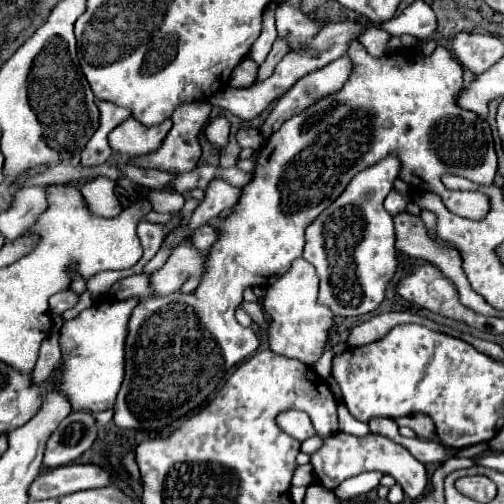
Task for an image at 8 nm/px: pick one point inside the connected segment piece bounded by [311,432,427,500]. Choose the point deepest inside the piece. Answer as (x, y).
(341, 456)

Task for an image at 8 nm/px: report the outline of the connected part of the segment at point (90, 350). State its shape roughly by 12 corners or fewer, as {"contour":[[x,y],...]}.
{"contour":[[99,296],[63,322],[57,388],[73,410],[113,408],[139,300]]}

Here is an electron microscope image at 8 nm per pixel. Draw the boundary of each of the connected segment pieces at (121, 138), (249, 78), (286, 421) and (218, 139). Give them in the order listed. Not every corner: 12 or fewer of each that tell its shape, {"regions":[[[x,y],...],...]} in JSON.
{"regions":[[[127,118],[109,134],[113,152],[139,158],[157,150],[171,128]],[[247,54],[235,66],[229,86],[249,88],[257,64]],[[283,410],[277,426],[297,440],[315,436],[309,416]],[[211,120],[205,128],[209,142],[225,148],[229,120]]]}

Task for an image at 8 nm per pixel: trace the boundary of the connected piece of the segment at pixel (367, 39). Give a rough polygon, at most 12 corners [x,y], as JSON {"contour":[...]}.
{"contour":[[371,26],[359,42],[371,56],[383,56],[391,34]]}

